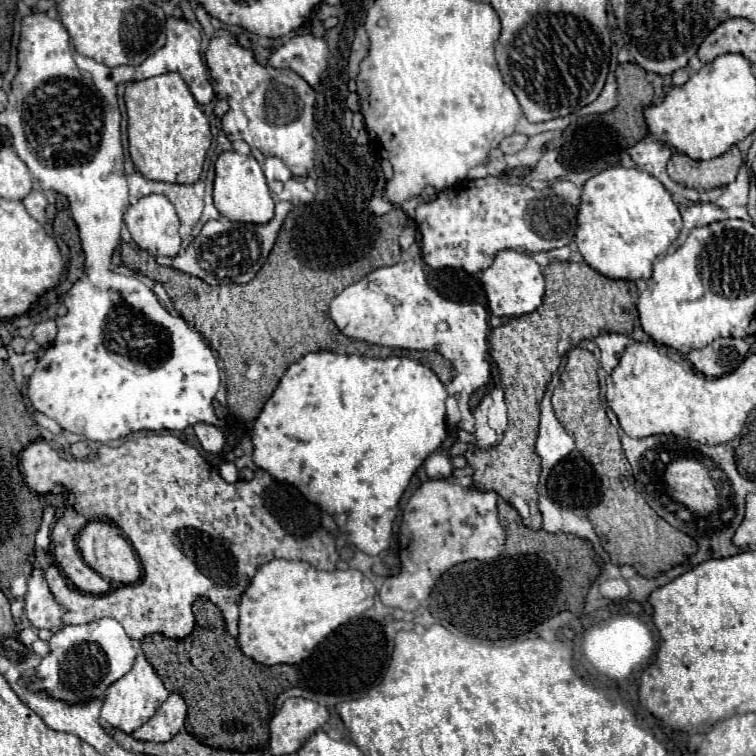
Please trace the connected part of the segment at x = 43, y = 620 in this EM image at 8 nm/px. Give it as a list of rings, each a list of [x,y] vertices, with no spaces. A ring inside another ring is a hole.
[[[33,569],[29,577],[29,591],[25,595],[25,613],[35,629],[49,629],[51,633],[57,633],[65,627],[63,615],[65,609],[55,601],[53,593],[47,587],[45,571]]]

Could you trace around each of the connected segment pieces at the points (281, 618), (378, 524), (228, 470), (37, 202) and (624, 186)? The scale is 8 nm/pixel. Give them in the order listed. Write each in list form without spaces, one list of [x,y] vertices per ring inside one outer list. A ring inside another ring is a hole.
[[[273,559],[257,567],[249,587],[245,589],[239,603],[239,635],[237,643],[241,651],[261,665],[295,665],[307,659],[307,655],[337,627],[349,623],[359,617],[363,611],[373,607],[375,587],[373,583],[359,571],[319,571],[305,561],[287,561]]]
[[[331,351],[309,353],[287,369],[257,417],[251,429],[253,463],[273,479],[295,485],[307,501],[333,515],[347,543],[367,555],[379,555],[389,547],[399,499],[413,473],[447,437],[445,399],[443,383],[419,361],[407,357],[371,359]]]
[[[221,463],[219,473],[221,473],[221,477],[223,477],[227,483],[235,483],[235,481],[239,479],[239,471],[235,469],[233,463]]]
[[[31,191],[25,199],[23,199],[23,205],[27,209],[27,213],[39,221],[39,223],[45,223],[45,207],[47,207],[47,197],[43,191]]]
[[[607,167],[585,181],[577,211],[575,243],[583,259],[609,279],[649,279],[651,263],[677,239],[681,215],[669,191],[649,173]]]

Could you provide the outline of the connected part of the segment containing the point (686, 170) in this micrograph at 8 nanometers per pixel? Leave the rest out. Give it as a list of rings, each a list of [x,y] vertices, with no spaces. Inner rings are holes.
[[[733,145],[727,153],[711,161],[695,161],[685,153],[673,153],[667,163],[667,171],[673,181],[685,187],[693,187],[697,191],[703,191],[703,189],[707,191],[713,187],[733,183],[741,163],[743,163],[743,155]]]

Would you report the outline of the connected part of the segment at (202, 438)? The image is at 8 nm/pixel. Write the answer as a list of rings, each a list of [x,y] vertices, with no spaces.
[[[197,423],[193,429],[205,451],[221,453],[221,449],[225,445],[225,435],[221,429],[217,429],[215,425],[209,425],[209,423]]]

